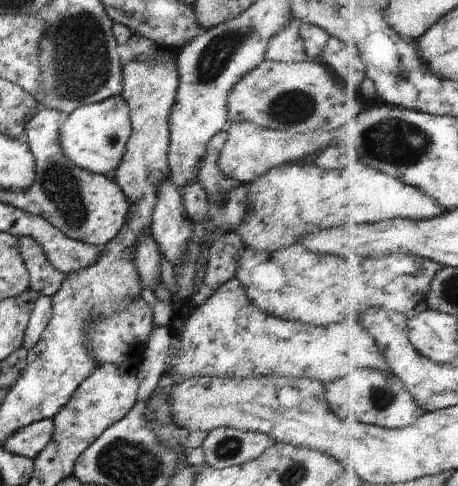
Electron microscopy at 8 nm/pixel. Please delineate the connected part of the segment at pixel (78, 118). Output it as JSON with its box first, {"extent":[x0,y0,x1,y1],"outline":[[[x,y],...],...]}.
{"extent":[59,95,131,178],"outline":[[[122,95],[82,105],[65,118],[59,127],[59,145],[63,155],[79,169],[113,178],[121,165],[131,135],[130,109]]]}

